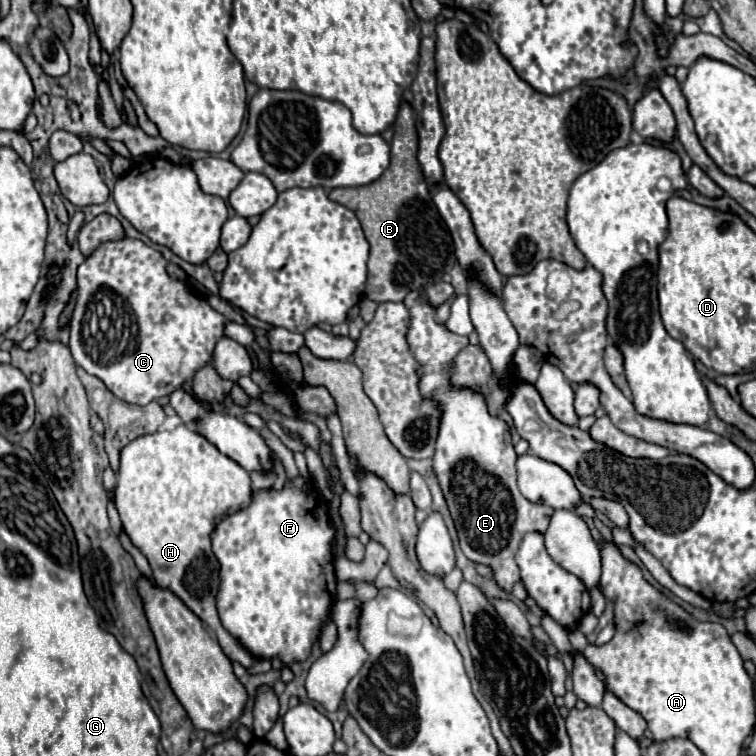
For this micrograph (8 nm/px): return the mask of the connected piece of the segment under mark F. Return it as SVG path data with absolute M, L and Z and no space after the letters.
M302 478L286 482L284 490L254 492L254 500L246 510L218 522L212 534L214 554L220 560L218 614L224 628L238 638L254 658L280 656L284 664L306 660L312 642L318 638L320 626L326 622L334 604L336 578L332 564L334 530L326 522L326 502L316 490L302 492Z

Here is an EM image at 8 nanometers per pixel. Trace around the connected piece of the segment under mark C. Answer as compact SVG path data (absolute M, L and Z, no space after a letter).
M124 238L102 244L78 268L78 302L70 326L72 358L88 374L98 376L116 398L136 406L146 406L182 388L212 360L214 346L224 336L224 316L212 310L206 300L194 296L186 284L174 282L166 274L166 264L166 258L154 248Z

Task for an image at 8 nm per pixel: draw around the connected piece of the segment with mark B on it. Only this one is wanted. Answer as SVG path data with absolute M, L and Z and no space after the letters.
M402 100L396 122L390 166L382 178L358 186L358 188L334 188L330 198L358 216L366 240L370 242L368 260L368 280L364 296L374 302L402 302L410 290L422 288L442 274L450 272L456 262L452 236L442 222L438 208L434 206L428 184L420 172L418 160L418 134L416 134L416 114L412 106Z

